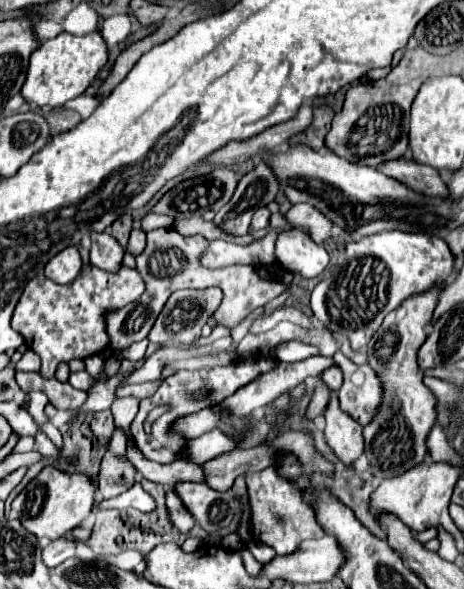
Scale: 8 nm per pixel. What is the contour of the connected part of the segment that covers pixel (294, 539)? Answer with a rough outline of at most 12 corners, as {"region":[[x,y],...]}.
{"region":[[278,466],[246,476],[252,538],[278,554],[326,536]]}

